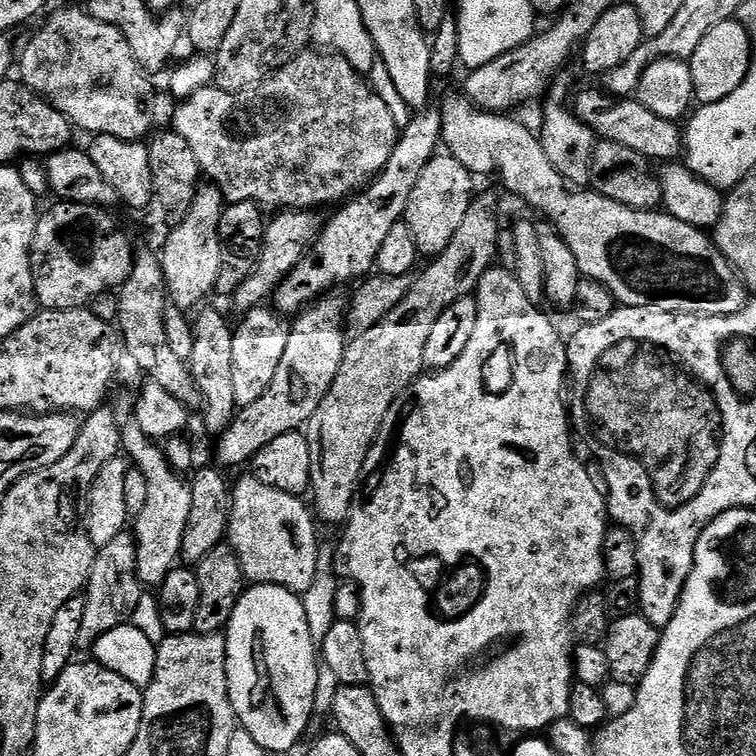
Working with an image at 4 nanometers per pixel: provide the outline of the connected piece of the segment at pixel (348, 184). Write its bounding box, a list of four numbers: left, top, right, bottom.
[171,50,400,210]

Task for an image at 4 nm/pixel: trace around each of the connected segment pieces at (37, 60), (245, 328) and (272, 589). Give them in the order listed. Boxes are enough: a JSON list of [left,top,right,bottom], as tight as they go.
[[18,7,153,141],[234,306,290,405],[226,584,322,753]]

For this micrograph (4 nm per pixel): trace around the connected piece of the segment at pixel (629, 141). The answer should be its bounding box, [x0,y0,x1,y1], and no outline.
[574,92,684,162]

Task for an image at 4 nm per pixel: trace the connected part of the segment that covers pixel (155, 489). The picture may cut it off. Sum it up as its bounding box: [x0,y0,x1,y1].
[122,422,191,586]

